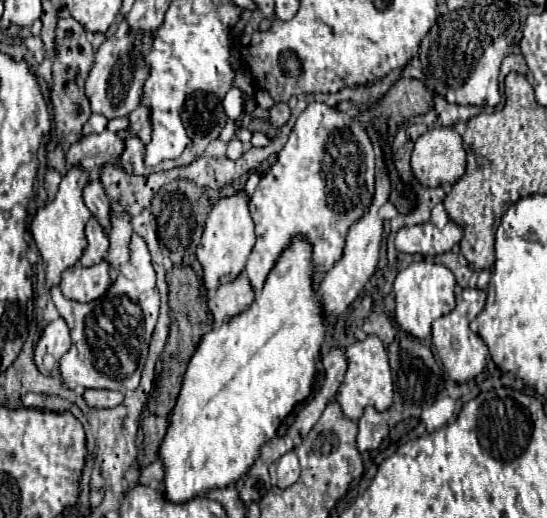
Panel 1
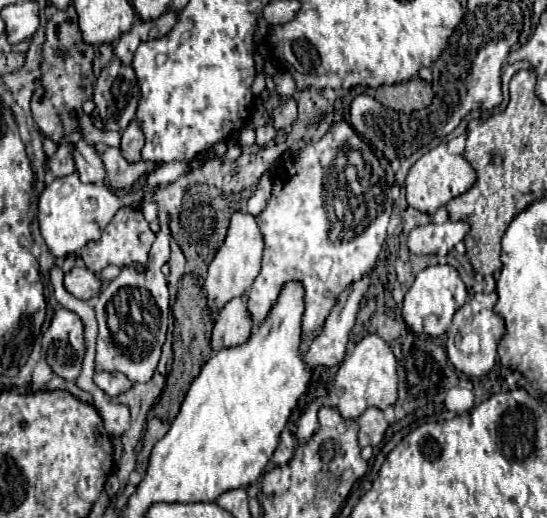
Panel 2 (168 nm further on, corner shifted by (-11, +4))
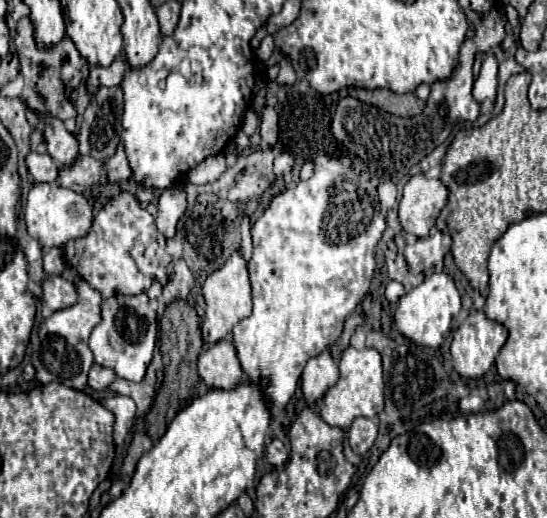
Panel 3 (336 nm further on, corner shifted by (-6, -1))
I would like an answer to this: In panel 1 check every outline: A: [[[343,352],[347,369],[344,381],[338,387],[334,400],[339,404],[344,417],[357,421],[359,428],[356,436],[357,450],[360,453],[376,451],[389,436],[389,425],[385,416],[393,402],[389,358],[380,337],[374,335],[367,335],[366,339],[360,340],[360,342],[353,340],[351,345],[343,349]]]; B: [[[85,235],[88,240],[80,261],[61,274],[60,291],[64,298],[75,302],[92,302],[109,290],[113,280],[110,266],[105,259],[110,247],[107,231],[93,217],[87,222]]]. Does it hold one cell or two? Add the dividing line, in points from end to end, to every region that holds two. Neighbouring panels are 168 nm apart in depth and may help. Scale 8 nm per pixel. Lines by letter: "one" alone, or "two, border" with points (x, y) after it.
A: two, border (384, 414), (368, 405), (356, 420)
B: two, border (105, 259), (100, 263), (90, 266), (78, 263)

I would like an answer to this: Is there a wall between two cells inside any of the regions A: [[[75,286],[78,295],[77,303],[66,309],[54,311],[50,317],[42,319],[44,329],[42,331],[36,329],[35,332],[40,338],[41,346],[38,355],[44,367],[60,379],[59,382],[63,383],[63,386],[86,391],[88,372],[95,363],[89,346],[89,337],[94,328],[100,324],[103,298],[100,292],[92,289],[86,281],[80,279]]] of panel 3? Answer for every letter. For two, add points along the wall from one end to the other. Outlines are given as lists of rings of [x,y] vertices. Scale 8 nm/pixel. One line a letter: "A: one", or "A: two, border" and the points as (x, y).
A: one

